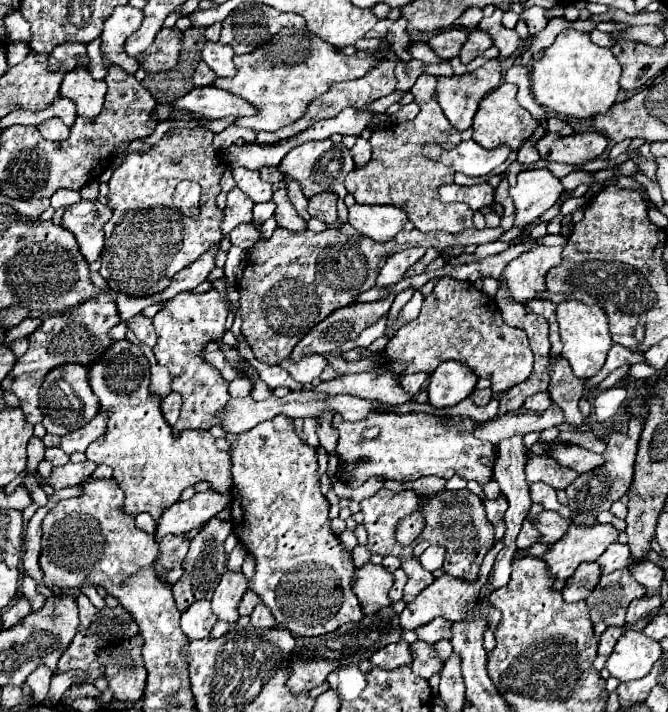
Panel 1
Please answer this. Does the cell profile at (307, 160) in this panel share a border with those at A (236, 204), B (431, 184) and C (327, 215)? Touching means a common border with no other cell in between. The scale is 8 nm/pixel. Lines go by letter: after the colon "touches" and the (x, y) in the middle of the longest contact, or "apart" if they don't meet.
A: apart
B: touches (344, 179)
C: touches (324, 191)

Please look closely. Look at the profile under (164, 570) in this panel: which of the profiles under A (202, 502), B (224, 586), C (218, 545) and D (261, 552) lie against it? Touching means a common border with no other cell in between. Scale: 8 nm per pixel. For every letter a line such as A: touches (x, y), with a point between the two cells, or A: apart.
A: touches (172, 535)
B: apart
C: touches (182, 563)
D: apart

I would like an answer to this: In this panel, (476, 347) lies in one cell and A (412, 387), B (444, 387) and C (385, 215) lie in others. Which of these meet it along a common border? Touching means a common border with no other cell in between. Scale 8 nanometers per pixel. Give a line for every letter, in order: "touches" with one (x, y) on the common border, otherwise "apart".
A: touches (415, 373)
B: touches (458, 361)
C: apart

